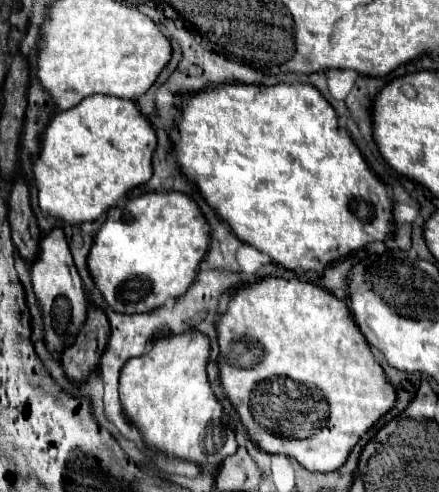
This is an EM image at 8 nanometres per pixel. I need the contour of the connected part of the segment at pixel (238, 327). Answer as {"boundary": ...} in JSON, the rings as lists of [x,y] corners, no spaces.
{"boundary":[[[273,276],[259,278],[253,284],[243,284],[241,288],[237,288],[233,292],[227,310],[219,314],[217,342],[219,342],[219,380],[221,380],[221,386],[223,386],[225,396],[229,398],[233,408],[237,410],[249,438],[261,450],[265,450],[267,454],[285,454],[285,456],[297,460],[303,468],[307,468],[311,472],[333,472],[333,470],[337,470],[339,464],[343,464],[343,460],[347,458],[349,450],[365,434],[365,430],[371,428],[395,404],[395,390],[385,380],[381,364],[371,354],[371,346],[367,344],[367,340],[359,332],[359,328],[353,324],[347,304],[343,300],[337,300],[331,292],[323,290],[317,284],[303,282],[303,280],[283,280],[283,278],[273,278]]]}

